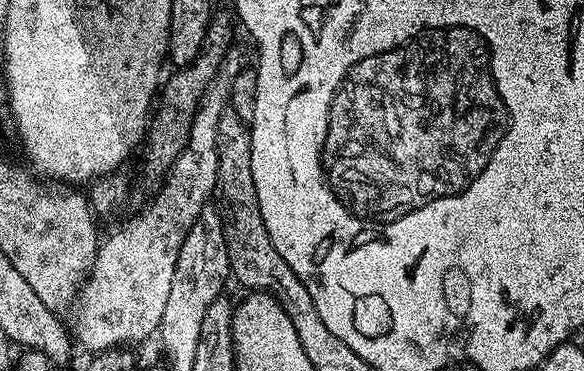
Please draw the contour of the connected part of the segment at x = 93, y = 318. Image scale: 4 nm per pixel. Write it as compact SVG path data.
M235 55L225 60L200 102L182 155L178 155L172 170L155 190L156 198L113 237L99 242L92 272L81 288L74 309L74 337L79 348L81 345L89 349L89 354L135 346L135 341L144 341L159 330L162 311L166 311L166 299L170 295L170 283L174 279L174 267L178 263L178 251L182 251L190 227L194 227L198 215L209 204L208 196L211 193L213 196L216 189L218 119L229 108L229 88L241 68L242 62Z

